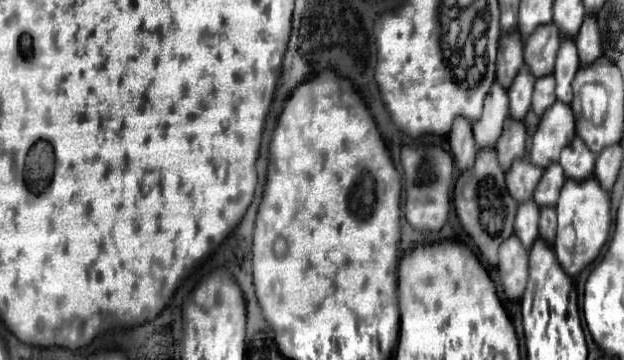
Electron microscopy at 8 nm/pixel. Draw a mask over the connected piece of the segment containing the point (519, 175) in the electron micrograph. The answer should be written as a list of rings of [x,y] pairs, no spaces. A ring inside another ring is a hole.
[[[521,158],[515,160],[507,172],[507,188],[509,194],[515,198],[515,202],[525,202],[533,198],[533,190],[535,184],[541,178],[541,168],[537,168],[535,164],[529,164],[529,158]]]

